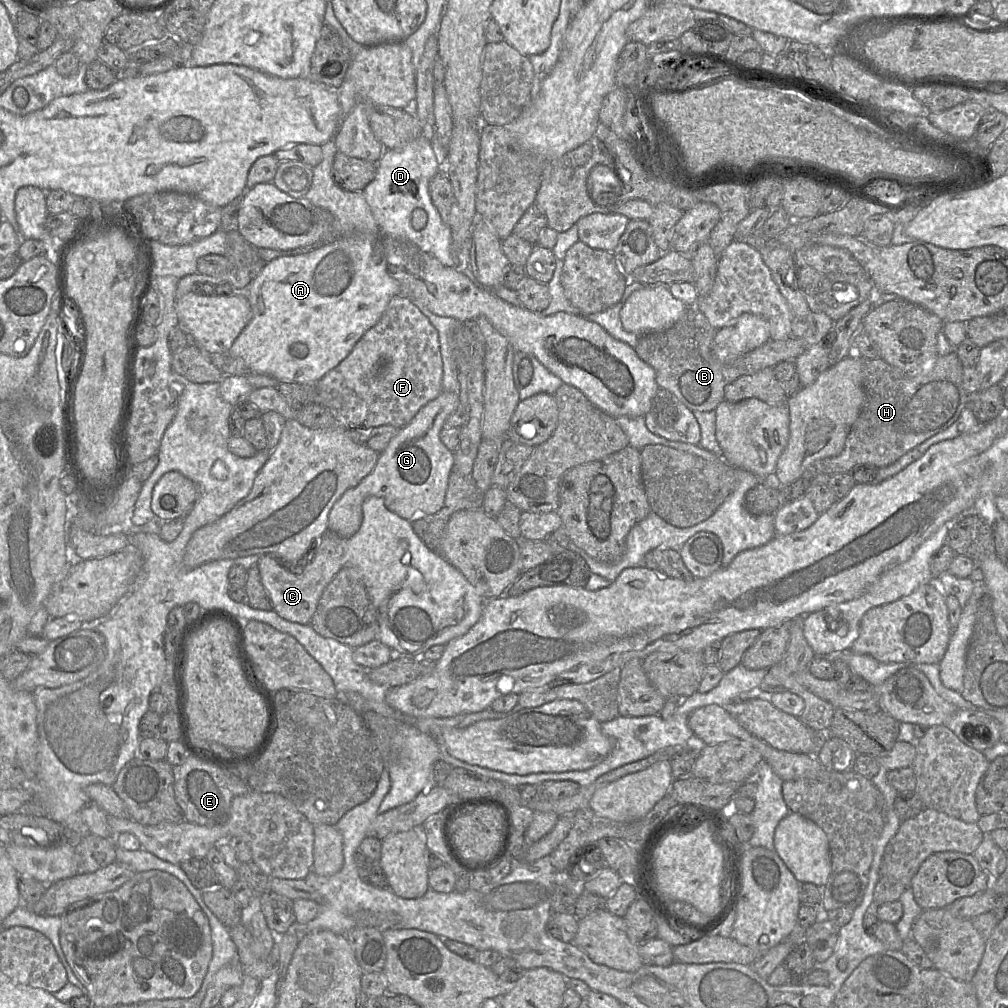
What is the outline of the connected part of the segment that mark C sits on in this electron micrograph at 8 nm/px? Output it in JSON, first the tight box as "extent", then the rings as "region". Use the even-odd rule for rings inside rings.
{"extent":[257,532,345,624],"region":[[[326,532],[309,549],[308,563],[303,571],[292,571],[290,564],[284,564],[278,559],[262,555],[259,557],[257,567],[260,571],[261,582],[267,591],[273,610],[283,619],[299,624],[310,624],[316,610],[318,601],[334,576],[345,566],[344,541],[333,532]],[[313,551],[309,558],[309,553]]]}

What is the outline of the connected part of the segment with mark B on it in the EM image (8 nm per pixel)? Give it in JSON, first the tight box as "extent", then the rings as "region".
{"extent":[633,307,807,412],"region":[[[688,307],[681,319],[669,329],[640,336],[633,348],[639,358],[654,369],[660,388],[668,390],[689,410],[702,412],[715,410],[725,400],[725,387],[736,379],[772,368],[782,361],[794,361],[807,348],[798,338],[769,340],[733,362],[722,363],[713,352],[716,332],[717,329],[701,311]]]}

